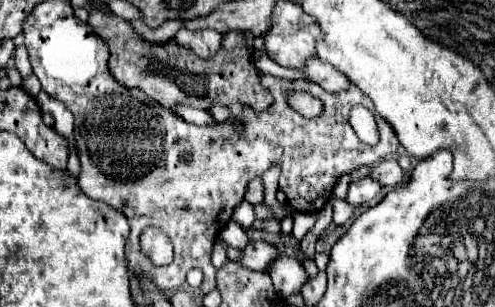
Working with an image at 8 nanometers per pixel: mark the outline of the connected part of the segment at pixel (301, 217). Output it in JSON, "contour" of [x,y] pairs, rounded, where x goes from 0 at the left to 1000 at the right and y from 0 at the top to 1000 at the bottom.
{"contour":[[[598,691],[592,704],[592,749],[590,759],[596,775],[612,779],[612,762],[608,752],[614,752],[614,769],[618,759],[634,736],[640,720],[640,694],[628,691]]]}

